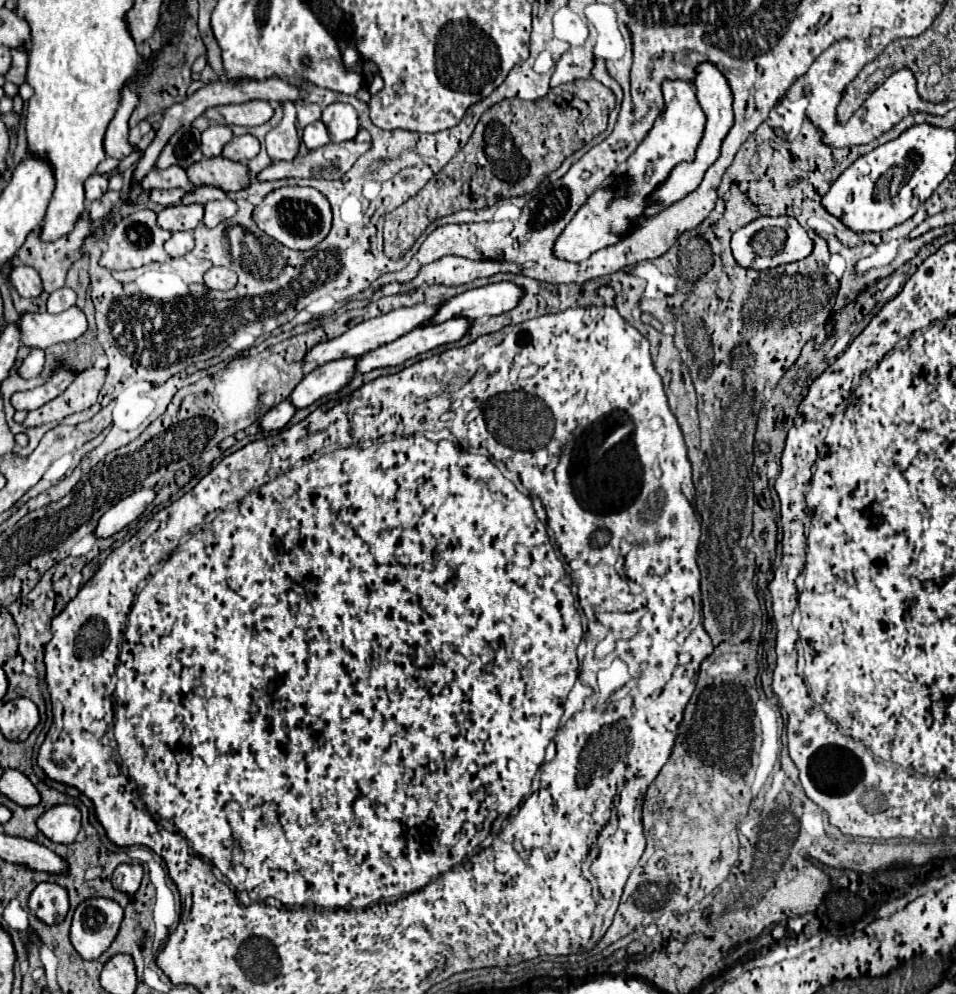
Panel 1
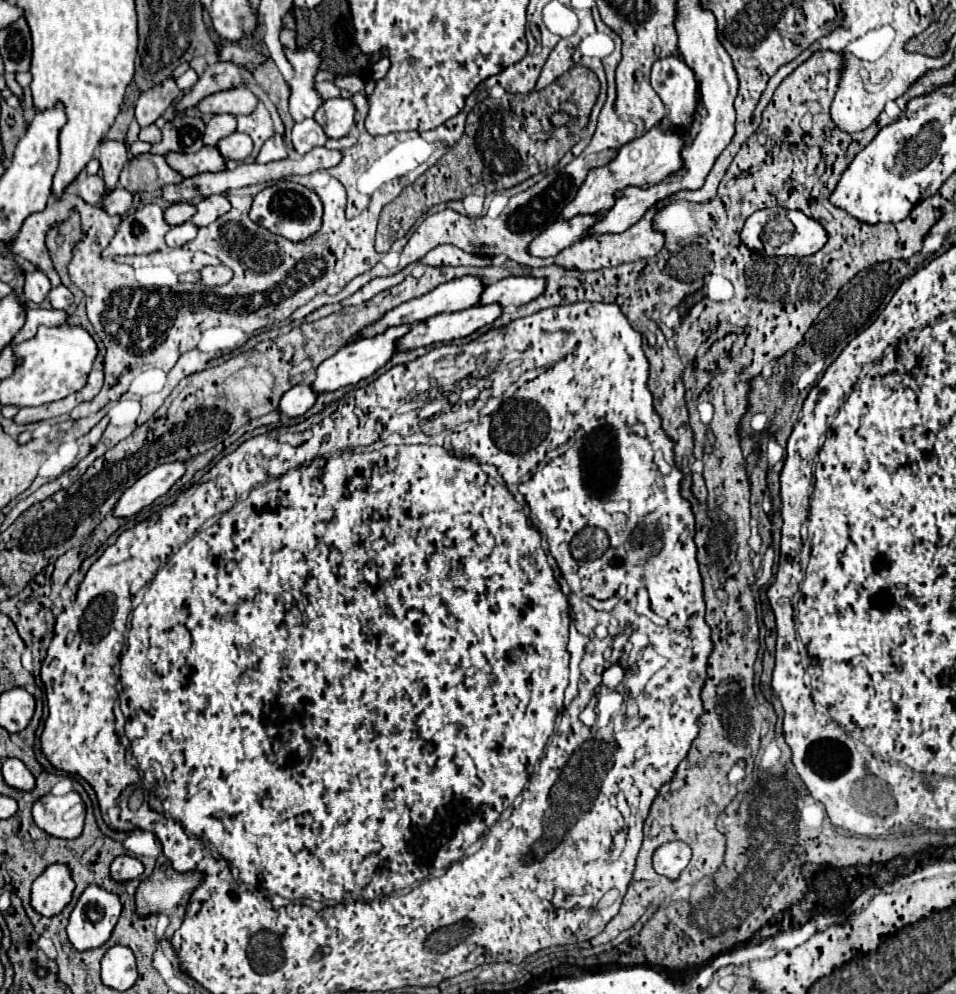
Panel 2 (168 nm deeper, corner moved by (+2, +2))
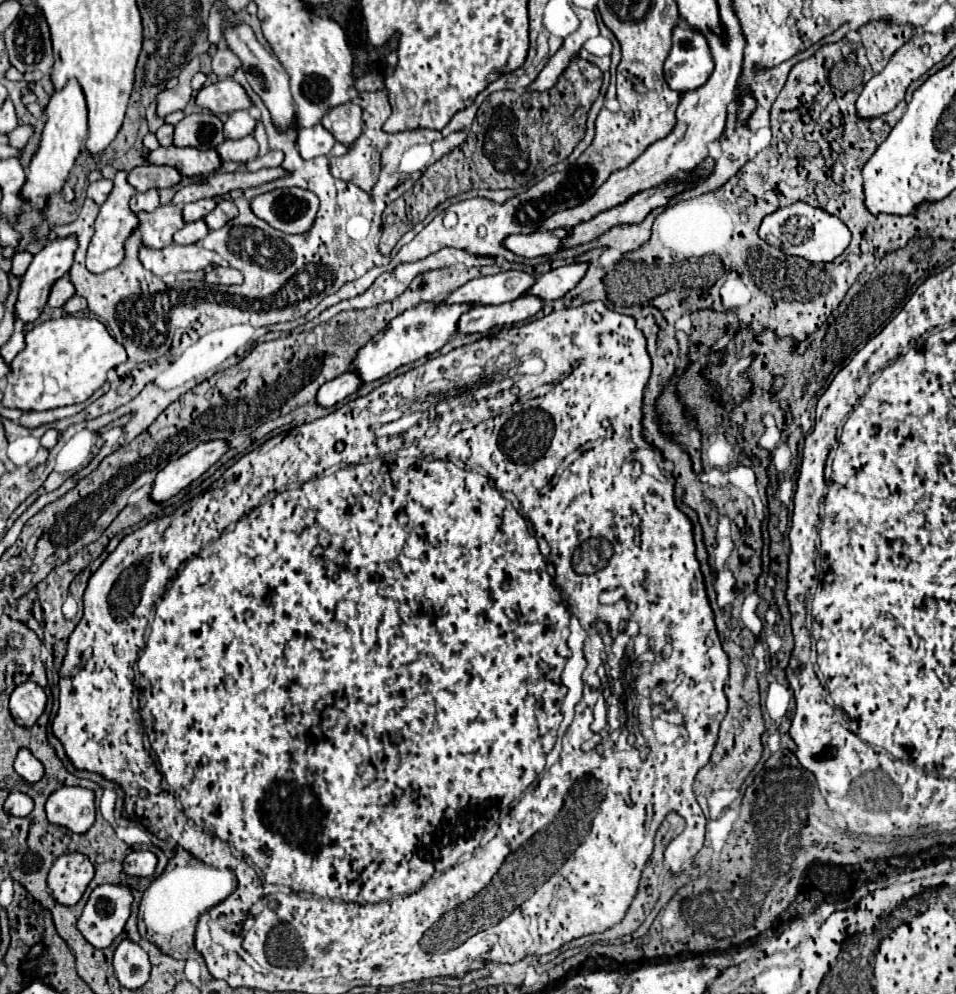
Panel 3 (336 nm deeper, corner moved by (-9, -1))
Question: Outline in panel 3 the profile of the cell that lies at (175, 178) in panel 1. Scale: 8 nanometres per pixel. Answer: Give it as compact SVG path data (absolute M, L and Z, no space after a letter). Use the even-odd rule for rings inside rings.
M145 164L139 168L133 168L127 174L129 184L137 190L137 192L147 192L149 188L169 188L175 186L181 180L181 174L171 168L171 166L153 166L153 164Z

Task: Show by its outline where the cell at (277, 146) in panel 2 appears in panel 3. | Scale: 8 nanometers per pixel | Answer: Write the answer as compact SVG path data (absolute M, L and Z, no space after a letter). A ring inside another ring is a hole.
M267 152L265 156L257 156L255 160L247 162L245 170L255 172L255 170L261 170L261 168L277 168L277 166L281 166L281 162L283 162L281 152Z

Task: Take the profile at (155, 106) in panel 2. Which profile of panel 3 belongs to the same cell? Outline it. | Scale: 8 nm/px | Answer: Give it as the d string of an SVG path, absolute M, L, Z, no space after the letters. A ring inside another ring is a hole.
M193 58L179 74L179 84L171 90L163 90L159 96L157 96L157 114L161 118L165 118L167 114L175 112L175 110L183 110L185 104L189 102L191 98L191 78L199 72L199 58Z

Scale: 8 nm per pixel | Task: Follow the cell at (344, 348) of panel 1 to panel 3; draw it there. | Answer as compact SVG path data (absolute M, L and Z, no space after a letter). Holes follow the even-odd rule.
M519 270L499 272L493 276L483 276L469 280L455 292L451 292L445 302L473 302L473 304L503 304L517 300L529 292L529 288L535 284L535 276Z

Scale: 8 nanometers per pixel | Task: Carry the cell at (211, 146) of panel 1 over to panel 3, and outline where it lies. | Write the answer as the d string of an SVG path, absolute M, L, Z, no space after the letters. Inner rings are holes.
M239 110L229 114L229 120L225 122L225 138L231 140L239 140L249 136L255 130L257 120L247 112L247 110Z

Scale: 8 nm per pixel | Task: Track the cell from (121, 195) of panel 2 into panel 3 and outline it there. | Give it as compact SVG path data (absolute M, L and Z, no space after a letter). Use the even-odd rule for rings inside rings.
M155 188L143 192L143 194L135 194L131 198L131 210L137 214L141 210L145 212L153 212L155 208L159 208L159 192Z

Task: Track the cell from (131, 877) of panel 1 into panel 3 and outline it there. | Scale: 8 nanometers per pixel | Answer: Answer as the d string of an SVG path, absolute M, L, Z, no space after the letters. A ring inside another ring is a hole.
M135 850L131 854L127 854L123 868L129 876L153 876L155 874L155 866L157 866L157 856L149 850Z

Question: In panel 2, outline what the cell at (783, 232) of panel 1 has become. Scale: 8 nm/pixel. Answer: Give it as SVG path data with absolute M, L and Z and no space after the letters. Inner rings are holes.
M784 207L760 209L746 219L740 235L742 243L752 251L766 257L806 257L816 253L826 243L826 231L802 211L788 211Z

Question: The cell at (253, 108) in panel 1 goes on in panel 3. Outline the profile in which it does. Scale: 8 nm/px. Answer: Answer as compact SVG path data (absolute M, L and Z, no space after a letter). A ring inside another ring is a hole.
M223 78L215 84L203 86L197 92L197 106L213 112L213 114L231 114L235 110L249 110L251 100L247 98L241 84L231 78Z

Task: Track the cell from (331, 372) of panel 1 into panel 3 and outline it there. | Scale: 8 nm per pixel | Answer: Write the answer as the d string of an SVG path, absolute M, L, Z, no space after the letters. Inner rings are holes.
M425 302L417 304L417 308L405 310L401 316L393 318L385 330L381 330L367 346L363 346L353 360L355 372L363 382L373 382L385 378L389 372L397 370L403 364L411 364L427 354L441 350L455 334L457 320L463 312L471 310L473 304L445 304L445 302Z

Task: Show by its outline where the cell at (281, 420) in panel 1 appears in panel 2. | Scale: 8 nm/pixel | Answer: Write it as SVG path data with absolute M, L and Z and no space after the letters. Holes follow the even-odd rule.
M296 385L294 389L286 391L282 395L282 401L278 403L280 415L286 417L302 417L316 401L316 393L310 389L310 385Z

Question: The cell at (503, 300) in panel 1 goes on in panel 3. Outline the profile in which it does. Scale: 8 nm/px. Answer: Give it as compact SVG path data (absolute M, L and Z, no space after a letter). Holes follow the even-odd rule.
M573 262L573 264L559 266L543 276L539 276L537 284L529 290L529 294L535 294L543 300L557 300L581 282L587 268L589 268L587 262Z

